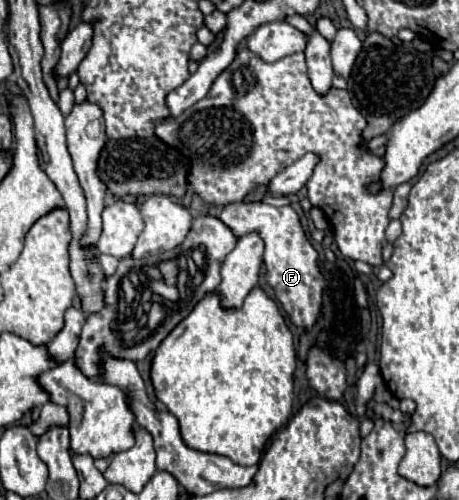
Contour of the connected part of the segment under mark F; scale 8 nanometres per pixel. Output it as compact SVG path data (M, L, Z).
M240 202L226 204L218 218L232 230L236 238L256 232L264 240L264 266L266 284L274 290L276 300L282 304L284 312L290 316L290 322L298 328L312 328L318 320L322 306L324 276L318 266L318 252L310 244L298 214L290 206L270 206L266 202Z

